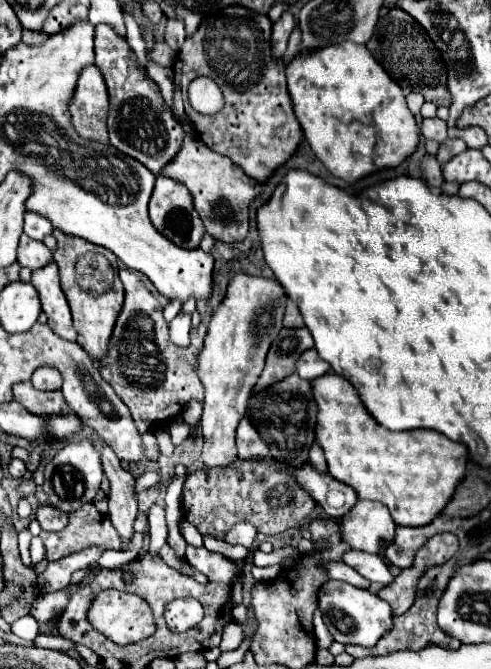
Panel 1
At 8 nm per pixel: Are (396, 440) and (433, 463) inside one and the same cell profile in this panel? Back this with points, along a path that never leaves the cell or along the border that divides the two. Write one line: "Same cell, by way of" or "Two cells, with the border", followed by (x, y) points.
Same cell, by way of (412, 458)

